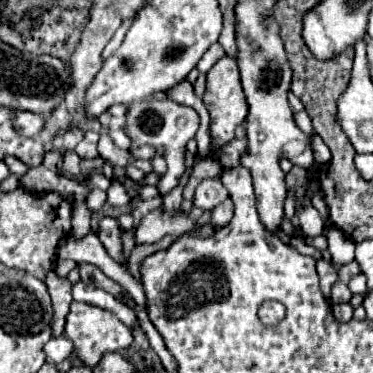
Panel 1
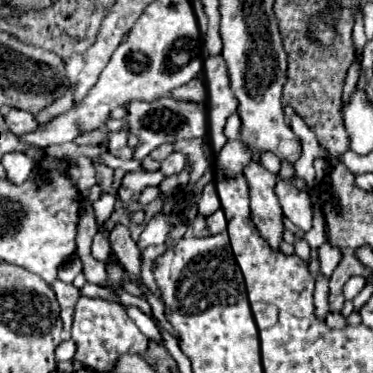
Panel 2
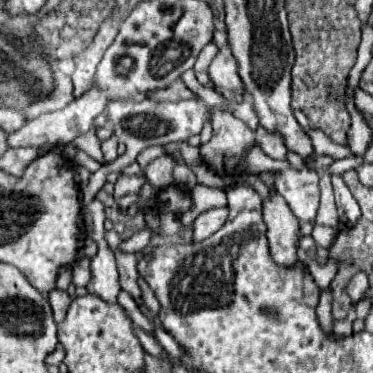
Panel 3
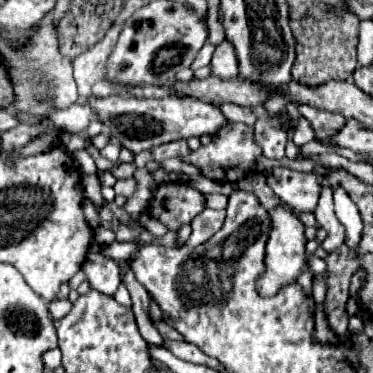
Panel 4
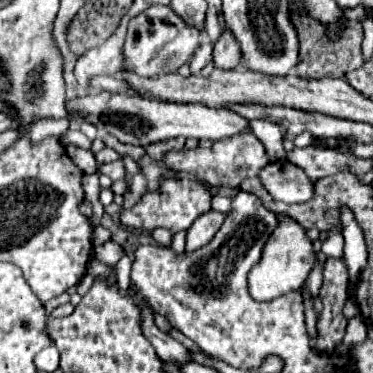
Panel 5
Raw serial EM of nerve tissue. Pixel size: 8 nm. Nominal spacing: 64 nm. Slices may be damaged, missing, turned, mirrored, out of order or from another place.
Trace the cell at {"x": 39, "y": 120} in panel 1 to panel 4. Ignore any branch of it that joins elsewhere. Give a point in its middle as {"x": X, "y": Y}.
{"x": 2, "y": 121}

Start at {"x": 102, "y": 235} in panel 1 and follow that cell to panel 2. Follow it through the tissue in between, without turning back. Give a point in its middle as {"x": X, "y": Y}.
{"x": 124, "y": 247}

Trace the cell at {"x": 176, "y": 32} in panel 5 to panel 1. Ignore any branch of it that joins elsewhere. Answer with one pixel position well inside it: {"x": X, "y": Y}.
{"x": 167, "y": 42}

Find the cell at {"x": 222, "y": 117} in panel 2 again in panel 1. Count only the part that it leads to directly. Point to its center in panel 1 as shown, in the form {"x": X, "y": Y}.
{"x": 224, "y": 98}

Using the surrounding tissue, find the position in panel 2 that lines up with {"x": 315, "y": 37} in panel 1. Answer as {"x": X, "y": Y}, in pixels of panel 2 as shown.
{"x": 310, "y": 38}

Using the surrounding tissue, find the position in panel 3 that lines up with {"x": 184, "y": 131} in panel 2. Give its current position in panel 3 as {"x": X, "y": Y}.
{"x": 169, "y": 134}

